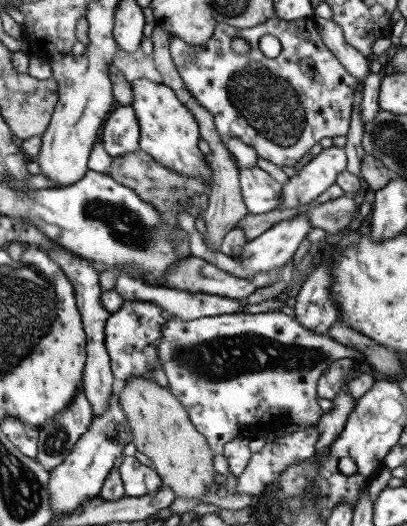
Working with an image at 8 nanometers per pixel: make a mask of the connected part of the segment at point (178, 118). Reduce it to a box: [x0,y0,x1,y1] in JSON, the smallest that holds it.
[131,77,211,181]

